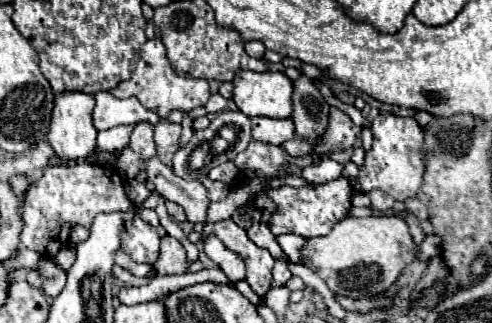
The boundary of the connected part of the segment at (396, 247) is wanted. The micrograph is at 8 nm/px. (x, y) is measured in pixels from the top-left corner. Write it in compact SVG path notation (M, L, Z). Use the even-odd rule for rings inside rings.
M396 216L392 218L344 218L330 234L320 238L308 238L300 250L302 264L314 270L336 296L370 298L384 294L400 276L406 264L416 256L400 256L416 252L416 244L408 232L408 224Z

